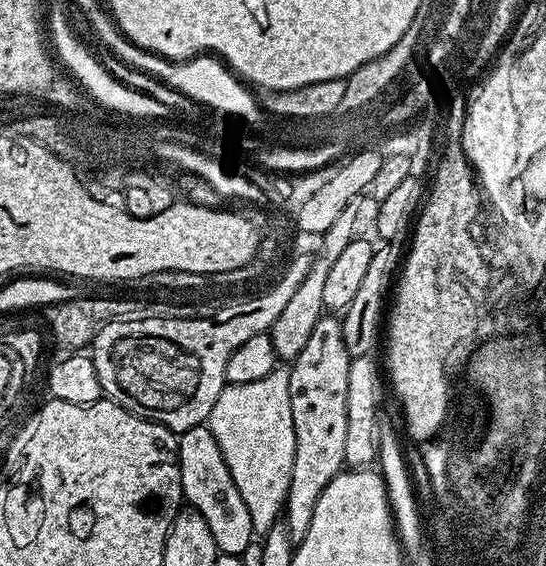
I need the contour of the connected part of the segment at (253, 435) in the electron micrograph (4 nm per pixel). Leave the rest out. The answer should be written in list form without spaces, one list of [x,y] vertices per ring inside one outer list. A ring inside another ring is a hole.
[[[276,367],[256,383],[227,384],[216,407],[212,407],[208,427],[220,443],[220,455],[228,463],[232,483],[252,515],[255,534],[264,535],[279,520],[292,479],[292,459],[296,459],[296,427],[292,427],[290,375]]]

